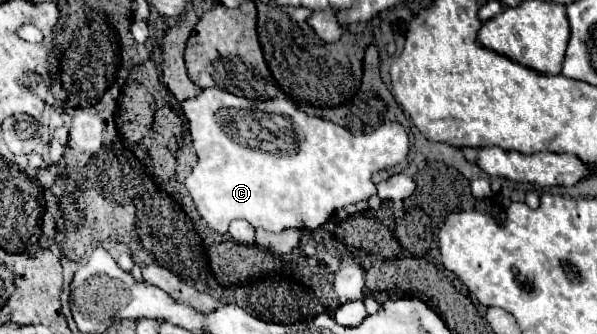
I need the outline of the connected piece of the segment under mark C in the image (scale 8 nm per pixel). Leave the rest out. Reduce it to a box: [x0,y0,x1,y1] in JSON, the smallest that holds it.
[181,86,409,234]

